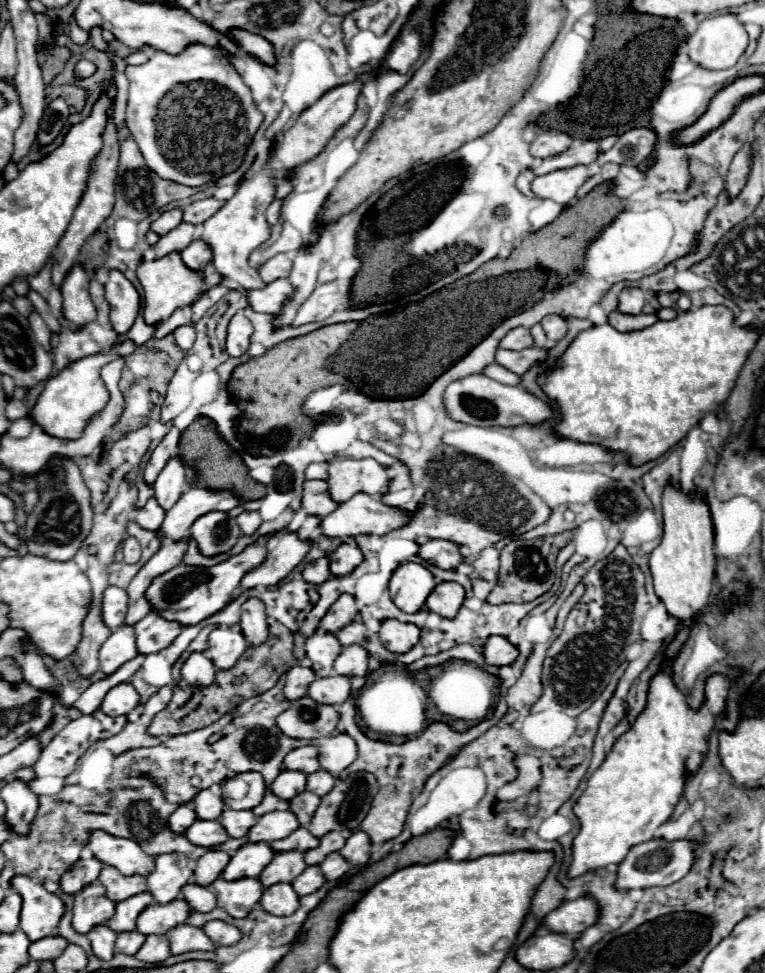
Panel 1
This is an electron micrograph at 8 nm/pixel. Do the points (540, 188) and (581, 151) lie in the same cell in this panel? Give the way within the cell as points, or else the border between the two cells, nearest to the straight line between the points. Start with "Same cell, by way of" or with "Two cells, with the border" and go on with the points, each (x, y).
Two cells, with the border (538, 176), (547, 174), (548, 172), (553, 172), (554, 170), (572, 168), (572, 166), (589, 165), (591, 167)

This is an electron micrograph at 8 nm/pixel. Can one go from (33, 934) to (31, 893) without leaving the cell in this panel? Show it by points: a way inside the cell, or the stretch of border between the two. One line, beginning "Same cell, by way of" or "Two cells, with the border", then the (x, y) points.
Same cell, by way of (31, 906)

